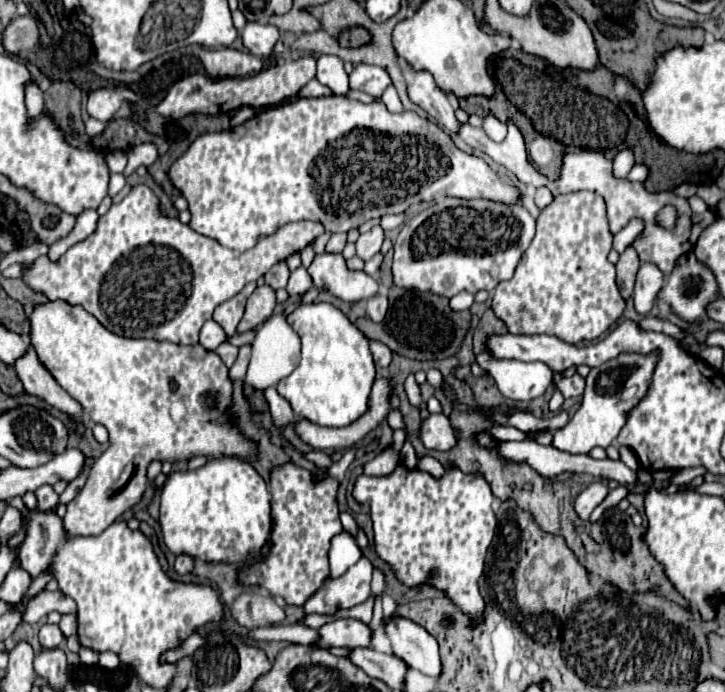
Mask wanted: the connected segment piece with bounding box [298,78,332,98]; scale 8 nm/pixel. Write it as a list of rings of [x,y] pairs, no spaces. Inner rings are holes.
[[[314,78],[314,80],[310,80],[310,82],[298,92],[298,98],[316,98],[316,96],[330,96],[330,94],[332,94],[330,88],[322,86],[322,84]]]

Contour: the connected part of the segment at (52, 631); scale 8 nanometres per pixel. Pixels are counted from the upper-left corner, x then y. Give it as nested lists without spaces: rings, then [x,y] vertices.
[[[44,624],[40,630],[40,644],[44,648],[56,648],[62,642],[62,632],[56,624]]]

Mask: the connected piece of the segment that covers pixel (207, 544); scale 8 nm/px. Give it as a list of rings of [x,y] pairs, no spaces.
[[[216,458],[194,472],[174,472],[162,488],[160,528],[164,544],[174,554],[190,554],[210,564],[240,564],[260,552],[268,542],[272,528],[268,486],[248,462],[242,462],[238,458]]]

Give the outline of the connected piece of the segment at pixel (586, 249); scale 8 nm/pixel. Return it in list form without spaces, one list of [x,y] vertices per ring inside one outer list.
[[[594,192],[556,196],[554,202],[540,212],[536,236],[530,248],[524,252],[514,278],[496,286],[492,298],[494,314],[508,326],[510,334],[552,334],[568,344],[596,340],[624,314],[626,308],[626,302],[616,286],[614,266],[608,262],[610,248],[612,234],[608,230],[606,204],[602,196]]]

